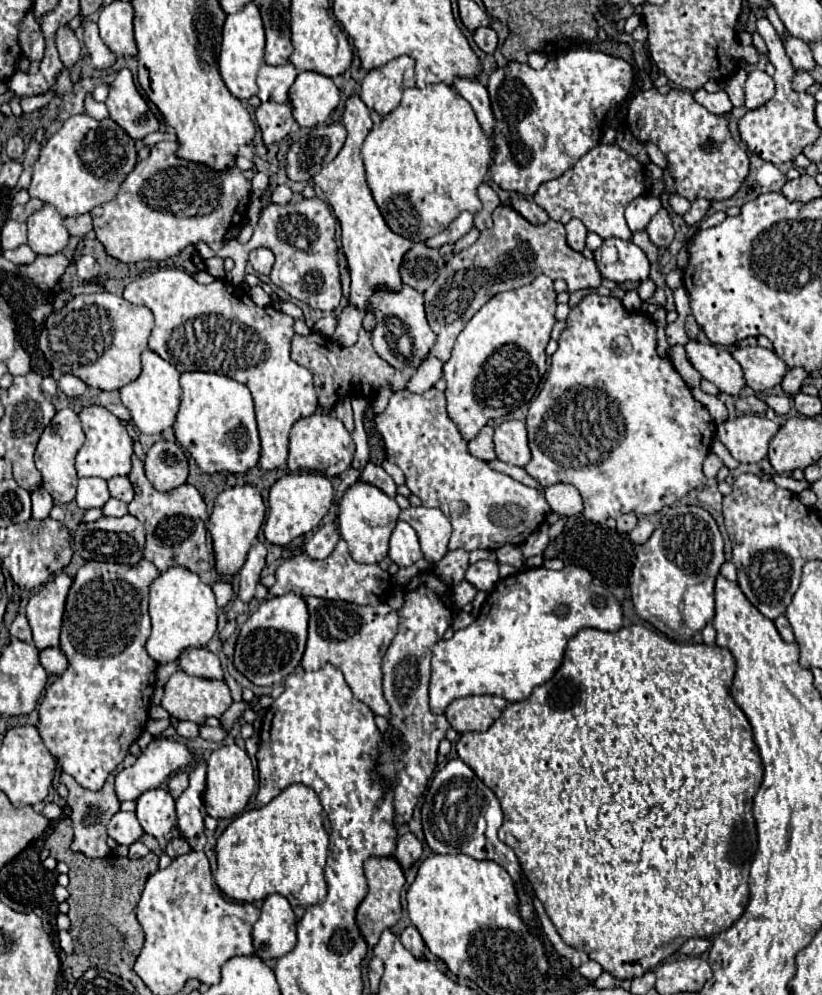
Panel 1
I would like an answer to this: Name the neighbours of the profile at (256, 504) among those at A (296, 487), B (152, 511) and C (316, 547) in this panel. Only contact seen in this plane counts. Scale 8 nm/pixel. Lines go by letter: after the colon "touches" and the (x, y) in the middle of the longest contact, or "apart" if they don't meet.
A: touches (265, 518)
B: touches (209, 540)
C: apart

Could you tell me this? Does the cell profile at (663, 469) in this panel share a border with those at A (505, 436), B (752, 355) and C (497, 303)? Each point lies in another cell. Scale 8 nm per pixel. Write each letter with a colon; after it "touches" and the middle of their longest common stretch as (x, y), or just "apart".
A: touches (527, 443)
B: apart
C: touches (542, 381)

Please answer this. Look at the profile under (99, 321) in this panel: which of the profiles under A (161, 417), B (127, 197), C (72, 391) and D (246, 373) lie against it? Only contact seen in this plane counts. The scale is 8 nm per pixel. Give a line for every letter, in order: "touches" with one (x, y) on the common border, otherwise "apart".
A: touches (140, 371)
B: apart
C: touches (77, 377)
D: touches (151, 313)

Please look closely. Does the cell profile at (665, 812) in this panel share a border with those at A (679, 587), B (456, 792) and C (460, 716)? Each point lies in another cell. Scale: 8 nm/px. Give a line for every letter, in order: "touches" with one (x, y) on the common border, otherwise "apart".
A: touches (669, 637)
B: touches (479, 777)
C: touches (489, 726)

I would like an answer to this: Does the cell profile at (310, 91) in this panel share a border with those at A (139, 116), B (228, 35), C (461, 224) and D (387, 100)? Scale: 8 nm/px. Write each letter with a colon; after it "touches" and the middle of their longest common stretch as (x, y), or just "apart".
A: apart
B: apart
C: apart
D: apart

